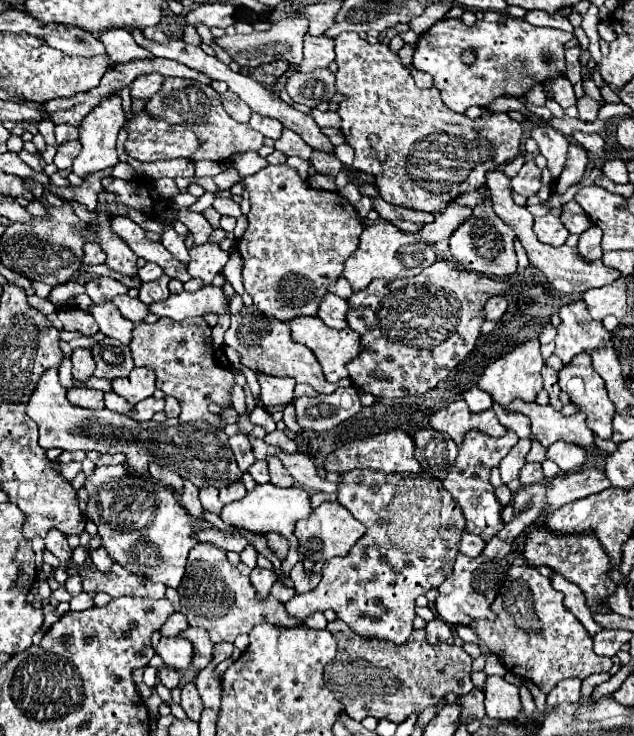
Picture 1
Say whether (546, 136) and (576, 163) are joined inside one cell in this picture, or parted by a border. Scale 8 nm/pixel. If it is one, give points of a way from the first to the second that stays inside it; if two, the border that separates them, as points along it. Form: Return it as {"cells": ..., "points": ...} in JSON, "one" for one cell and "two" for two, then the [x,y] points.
{"cells":"two","points":[[554,181],[558,179],[558,177],[560,177],[560,175],[563,173],[571,141]]}

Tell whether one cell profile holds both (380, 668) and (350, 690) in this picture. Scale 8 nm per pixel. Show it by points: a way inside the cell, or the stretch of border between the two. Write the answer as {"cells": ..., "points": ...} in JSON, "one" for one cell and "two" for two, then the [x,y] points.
{"cells":"one","points":[[366,683]]}

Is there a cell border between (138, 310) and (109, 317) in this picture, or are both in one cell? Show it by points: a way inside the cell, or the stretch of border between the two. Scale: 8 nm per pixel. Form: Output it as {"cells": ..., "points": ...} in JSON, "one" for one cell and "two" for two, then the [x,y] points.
{"cells":"two","points":[[112,301],[119,309],[119,312],[126,319],[132,321],[135,326]]}

